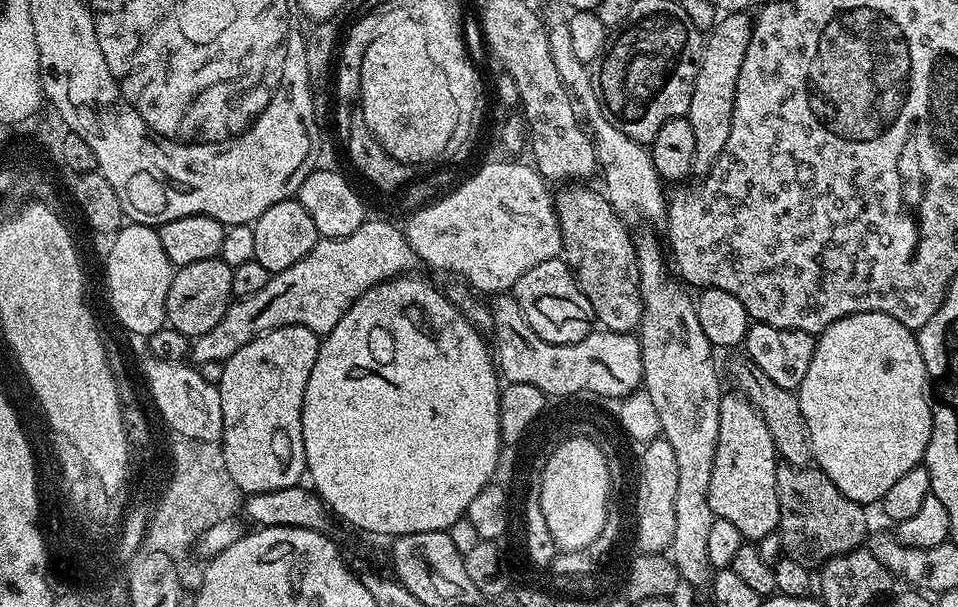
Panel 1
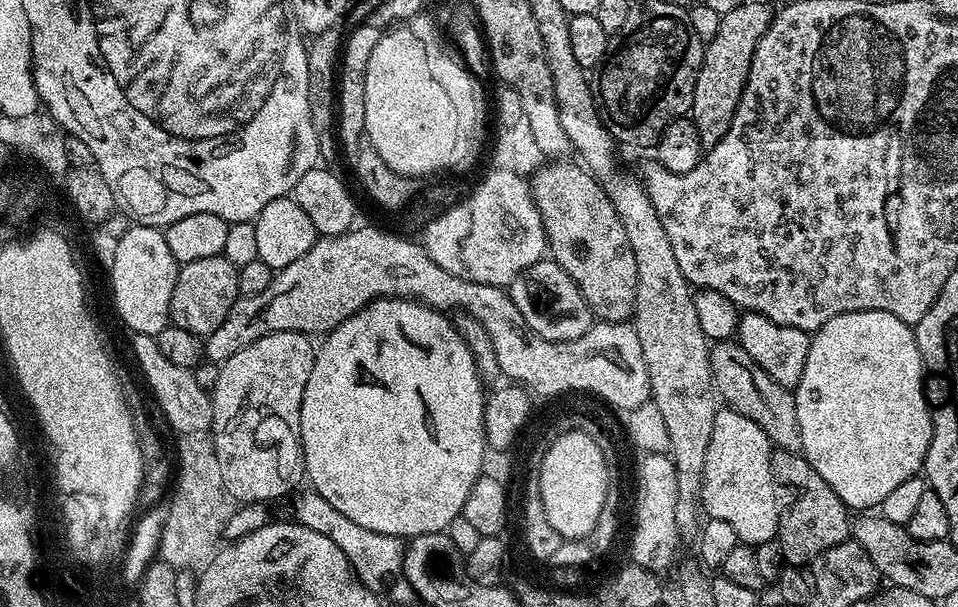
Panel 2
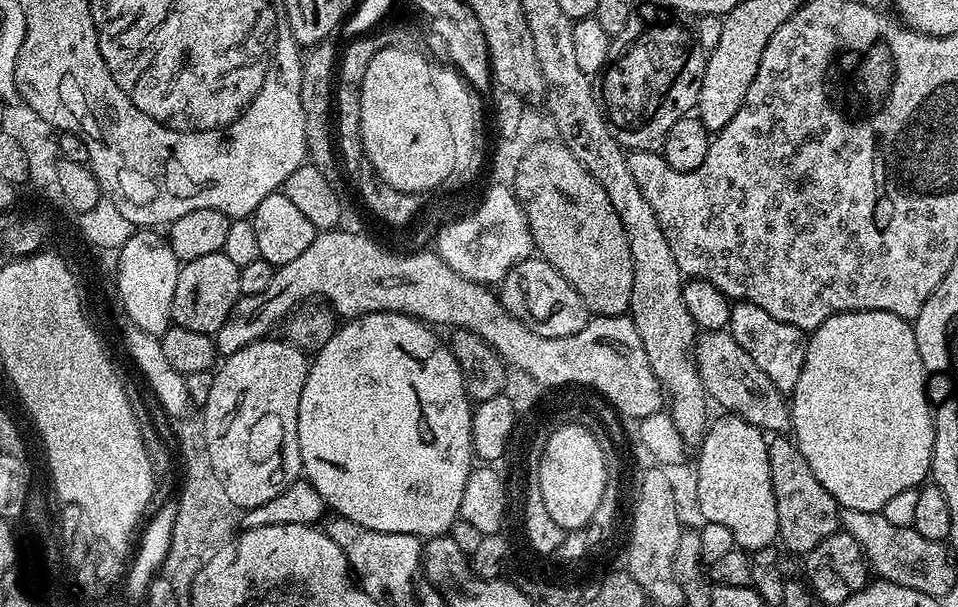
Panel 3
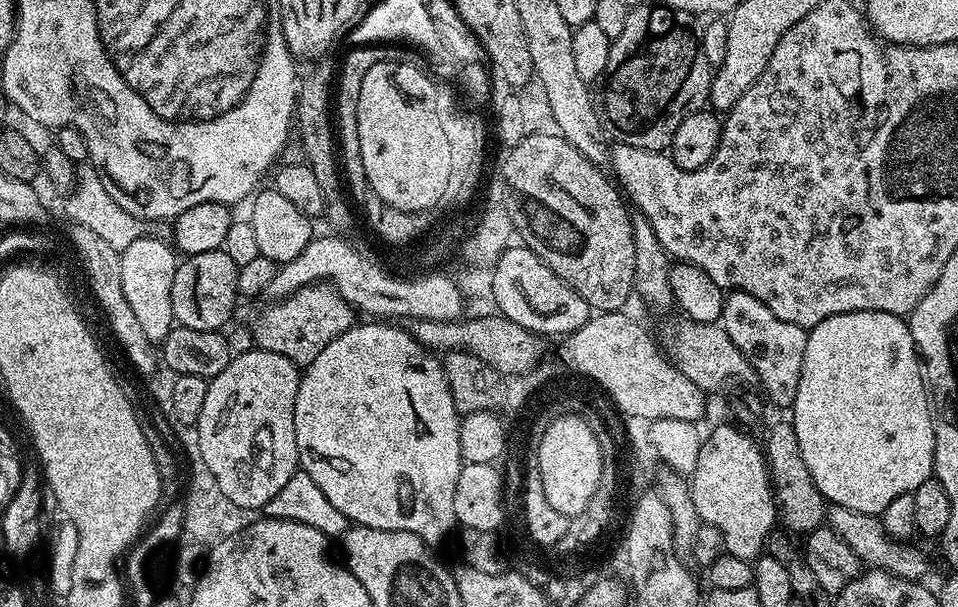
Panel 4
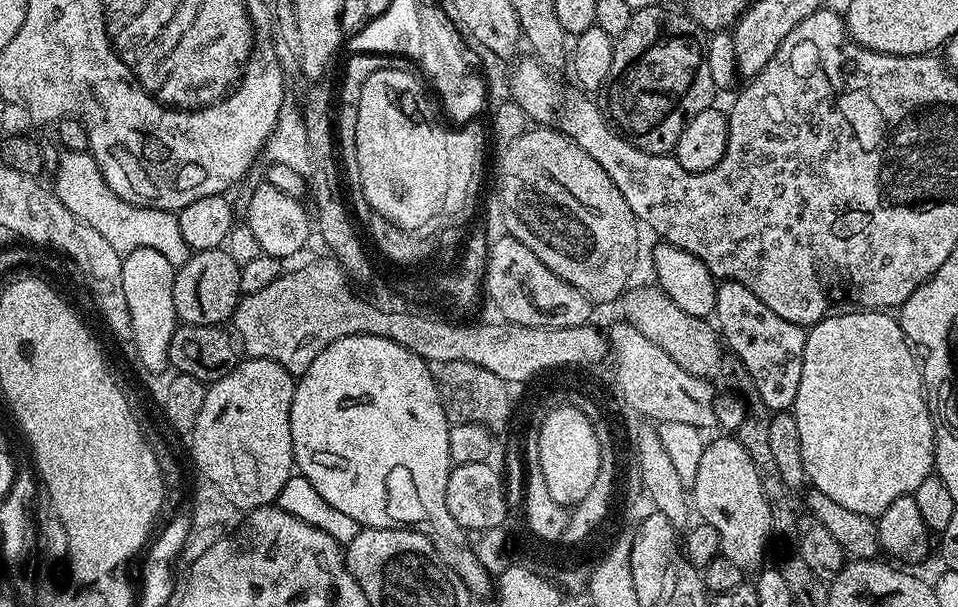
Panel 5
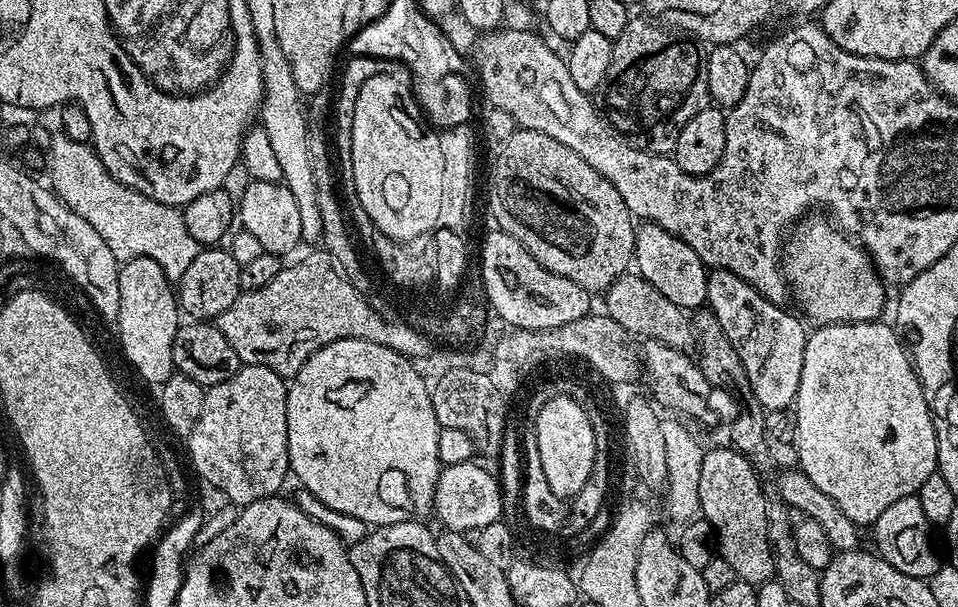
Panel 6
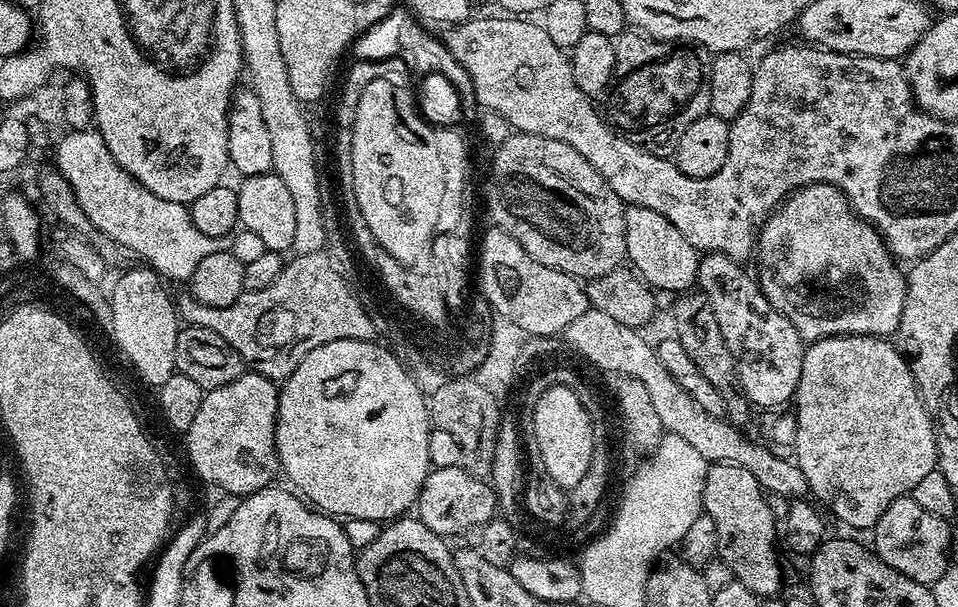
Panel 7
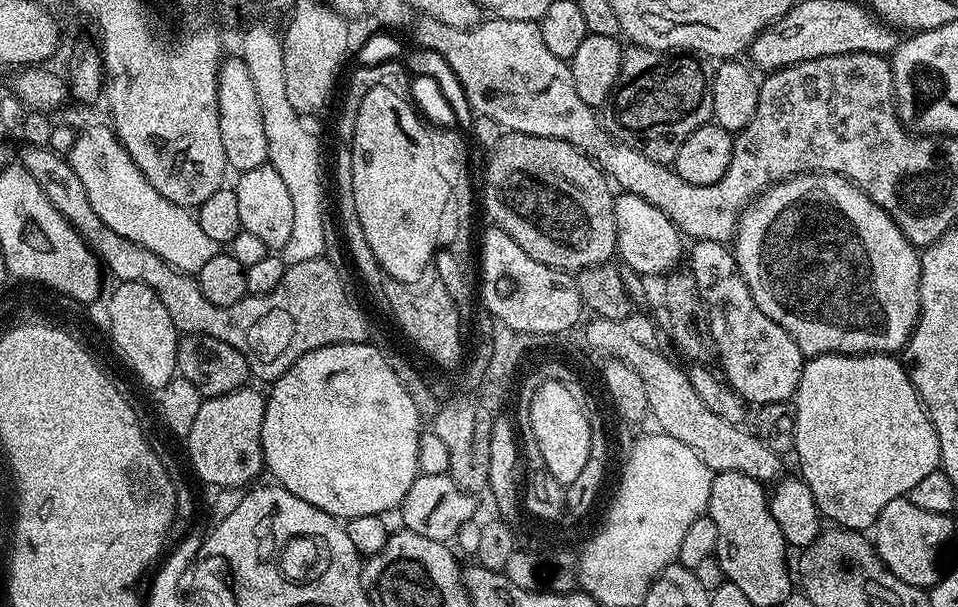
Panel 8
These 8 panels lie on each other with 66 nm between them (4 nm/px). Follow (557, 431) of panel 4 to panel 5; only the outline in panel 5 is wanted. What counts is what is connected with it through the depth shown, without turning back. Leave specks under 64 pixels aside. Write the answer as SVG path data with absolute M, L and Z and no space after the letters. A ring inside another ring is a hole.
M578 406L550 409L541 424L537 448L542 475L554 501L565 506L582 502L590 486L594 486L594 478L598 478L600 465L598 438L594 435L594 426L590 426L590 418L586 418Z

